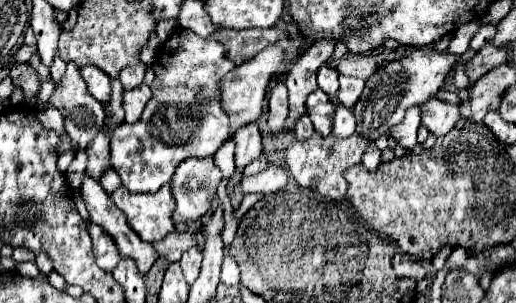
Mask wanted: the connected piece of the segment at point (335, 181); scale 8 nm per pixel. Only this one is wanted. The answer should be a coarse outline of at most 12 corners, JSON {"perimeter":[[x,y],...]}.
{"perimeter":[[314,132],[286,150],[292,178],[344,198],[368,140]]}

